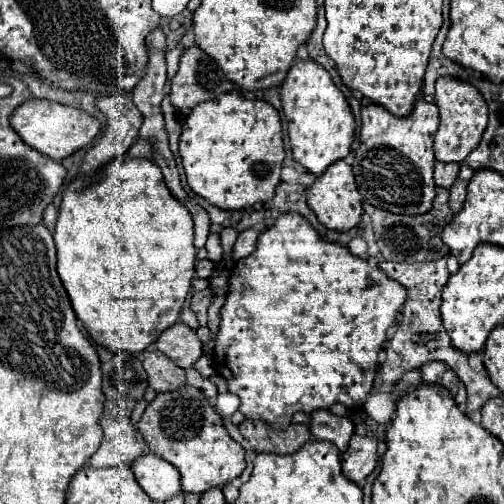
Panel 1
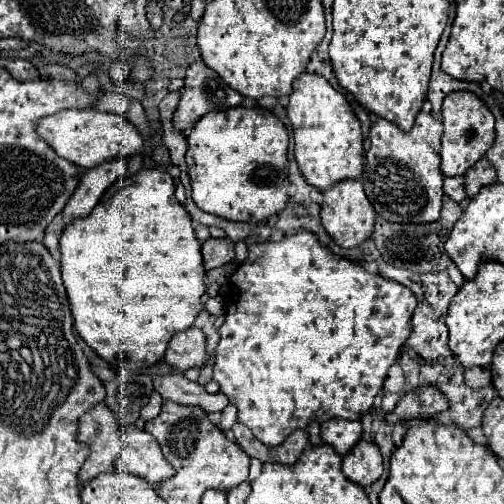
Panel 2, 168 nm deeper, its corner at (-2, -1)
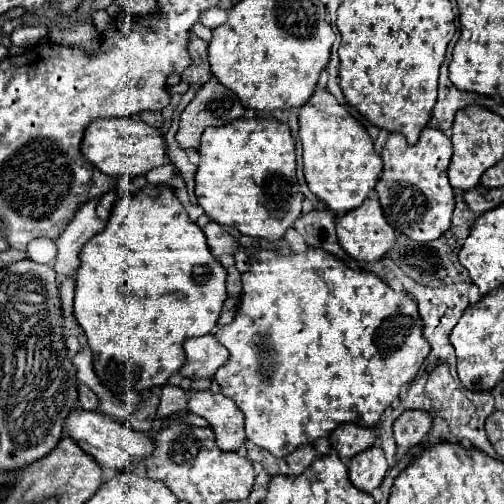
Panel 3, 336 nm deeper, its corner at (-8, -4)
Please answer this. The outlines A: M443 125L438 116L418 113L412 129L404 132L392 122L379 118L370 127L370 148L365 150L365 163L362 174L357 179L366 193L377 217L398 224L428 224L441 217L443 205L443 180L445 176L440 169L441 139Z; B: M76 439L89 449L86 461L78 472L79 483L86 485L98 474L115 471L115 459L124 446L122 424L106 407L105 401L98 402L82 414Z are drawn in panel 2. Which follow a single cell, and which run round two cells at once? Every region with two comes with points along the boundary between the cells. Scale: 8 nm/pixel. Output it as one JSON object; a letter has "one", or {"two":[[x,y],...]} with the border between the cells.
{"A":"one","B":"one"}

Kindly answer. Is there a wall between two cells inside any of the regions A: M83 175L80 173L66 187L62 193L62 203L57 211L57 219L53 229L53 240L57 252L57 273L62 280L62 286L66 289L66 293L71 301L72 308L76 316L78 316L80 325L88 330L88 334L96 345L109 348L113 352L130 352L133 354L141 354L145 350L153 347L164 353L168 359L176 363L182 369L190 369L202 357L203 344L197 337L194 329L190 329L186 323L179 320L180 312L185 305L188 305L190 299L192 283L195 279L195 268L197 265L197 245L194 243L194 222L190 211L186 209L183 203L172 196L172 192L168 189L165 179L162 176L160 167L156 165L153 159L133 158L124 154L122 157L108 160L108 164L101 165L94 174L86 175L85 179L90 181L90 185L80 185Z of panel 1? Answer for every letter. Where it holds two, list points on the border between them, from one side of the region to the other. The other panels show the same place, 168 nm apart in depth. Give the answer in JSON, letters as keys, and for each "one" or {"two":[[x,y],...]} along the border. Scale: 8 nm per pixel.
{"A":{"two":[[178,319],[157,337],[152,346]]}}

